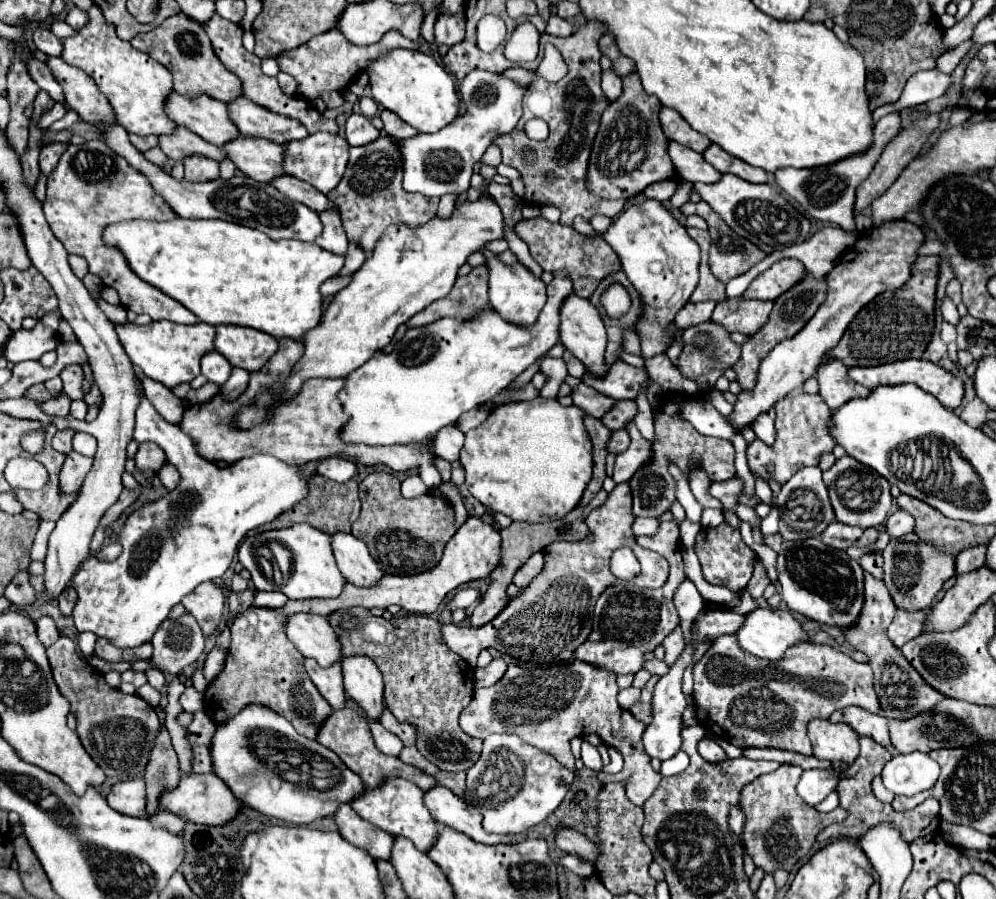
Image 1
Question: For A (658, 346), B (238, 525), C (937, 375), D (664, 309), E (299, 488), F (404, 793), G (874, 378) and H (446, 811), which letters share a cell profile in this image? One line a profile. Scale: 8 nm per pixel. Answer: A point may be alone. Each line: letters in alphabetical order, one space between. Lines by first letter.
A D
B E
C G
F
H

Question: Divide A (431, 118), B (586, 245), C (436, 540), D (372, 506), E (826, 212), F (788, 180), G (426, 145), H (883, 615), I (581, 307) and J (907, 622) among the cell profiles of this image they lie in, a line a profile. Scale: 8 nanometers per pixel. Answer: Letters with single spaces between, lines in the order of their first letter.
A
B
C D
E F
G
H
I
J

